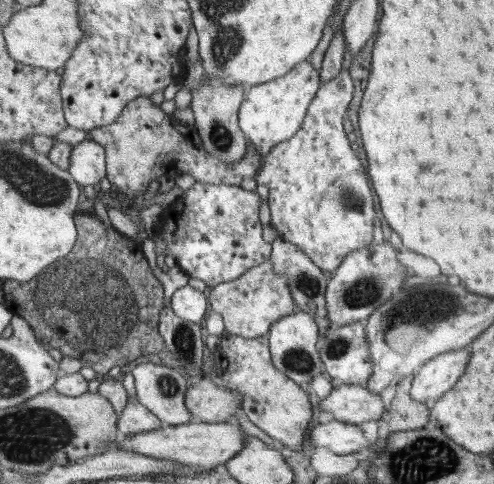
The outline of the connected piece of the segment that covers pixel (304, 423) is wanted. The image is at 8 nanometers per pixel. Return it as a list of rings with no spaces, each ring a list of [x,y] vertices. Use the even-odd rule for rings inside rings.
[[[225,335],[219,355],[224,385],[243,395],[241,406],[249,420],[275,440],[277,445],[286,445],[293,451],[303,450],[313,420],[311,395],[276,367],[270,351],[270,338],[249,339]]]

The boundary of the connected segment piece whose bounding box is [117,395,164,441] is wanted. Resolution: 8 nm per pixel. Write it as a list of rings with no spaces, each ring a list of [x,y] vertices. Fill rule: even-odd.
[[[136,395],[129,398],[125,410],[121,413],[118,420],[119,434],[117,438],[123,441],[129,436],[135,436],[141,432],[151,432],[162,428],[163,425],[164,421],[144,404],[141,404]]]

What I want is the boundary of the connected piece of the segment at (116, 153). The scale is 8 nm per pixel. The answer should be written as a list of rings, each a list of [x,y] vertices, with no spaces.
[[[149,96],[137,97],[125,107],[121,118],[113,124],[93,129],[87,137],[104,146],[108,156],[107,178],[130,200],[148,190],[151,180],[161,176],[173,178],[180,173],[190,174],[196,181],[214,185],[239,186],[248,178],[254,182],[265,157],[249,142],[242,164],[223,162],[205,150],[195,126],[180,125],[172,113],[163,112],[159,105],[151,102]]]

